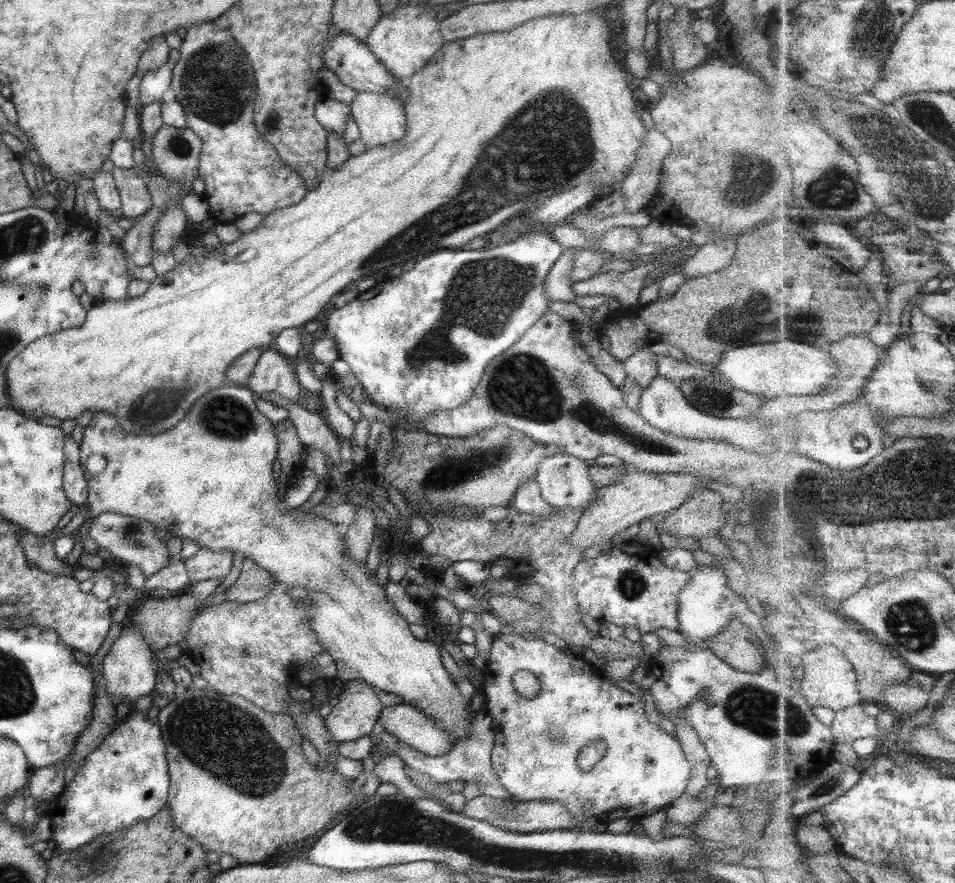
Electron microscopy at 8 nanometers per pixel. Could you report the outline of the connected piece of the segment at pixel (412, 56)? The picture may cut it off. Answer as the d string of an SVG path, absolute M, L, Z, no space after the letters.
M398 5L390 14L381 16L363 40L371 54L388 70L388 74L391 73L391 76L403 85L412 74L427 64L443 43L435 12L409 5Z

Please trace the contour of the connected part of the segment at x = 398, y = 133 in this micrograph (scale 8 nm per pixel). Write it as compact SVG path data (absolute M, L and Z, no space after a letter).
M357 92L349 108L365 149L393 145L405 135L404 108L394 96Z

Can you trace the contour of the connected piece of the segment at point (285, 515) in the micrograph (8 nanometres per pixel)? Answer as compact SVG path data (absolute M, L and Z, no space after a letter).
M245 386L208 390L203 398L193 403L187 416L165 434L165 440L155 440L155 436L146 434L131 435L121 430L110 414L97 412L83 429L78 461L83 467L87 456L99 452L105 459L105 468L95 475L84 471L87 487L84 503L91 518L102 512L132 516L147 521L154 528L168 529L171 536L194 540L200 548L238 552L243 558L252 560L267 570L275 583L285 584L289 598L301 603L311 616L311 632L335 662L337 679L361 681L376 691L395 694L404 703L430 716L447 735L451 746L455 745L465 738L474 714L468 707L470 700L459 694L455 682L445 672L439 647L412 636L409 624L391 607L374 575L368 575L365 562L356 564L344 554L343 537L331 523L318 517L311 518L307 515L308 510L305 513L296 508L288 511L283 505L283 497L278 502L277 481L271 475L277 447L274 425L256 410L253 394Z

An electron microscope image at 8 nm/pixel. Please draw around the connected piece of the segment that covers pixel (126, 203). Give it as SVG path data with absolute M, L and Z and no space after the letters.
M113 167L110 175L120 198L119 216L134 220L151 207L151 197L145 185L146 180L137 173L135 168Z

